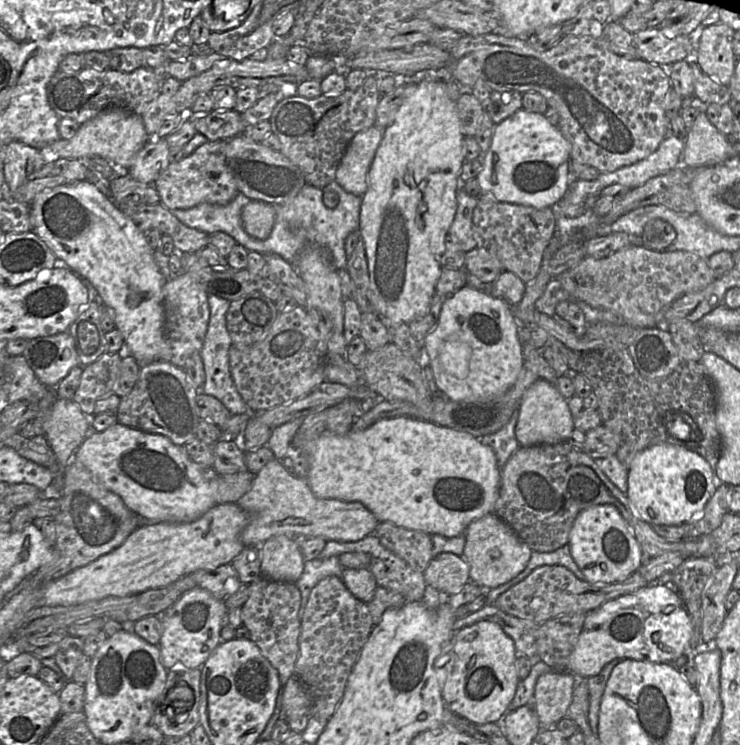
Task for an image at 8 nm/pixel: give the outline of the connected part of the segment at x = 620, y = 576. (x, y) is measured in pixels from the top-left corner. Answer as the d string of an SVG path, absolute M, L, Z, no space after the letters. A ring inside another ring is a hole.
M611 504L591 506L580 512L570 531L568 546L574 562L585 576L584 580L591 584L621 582L635 571L638 571L641 566L641 547L619 510Z

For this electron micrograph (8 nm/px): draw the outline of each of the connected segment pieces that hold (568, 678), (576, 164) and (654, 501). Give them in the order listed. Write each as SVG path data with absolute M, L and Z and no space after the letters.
M548 671L538 677L532 705L539 718L541 729L555 728L571 704L574 674Z
M496 33L479 36L465 34L450 54L452 61L447 67L464 89L471 90L481 80L492 90L516 90L521 94L537 91L546 98L548 106L558 111L558 128L571 145L571 181L578 179L577 174L585 166L605 173L634 164L653 153L670 132L665 98L672 85L667 67L616 54L603 37L563 35L553 47L540 51L523 37Z
M655 444L637 453L627 469L627 482L625 494L631 506L650 525L694 521L716 490L709 463L698 453L671 444Z

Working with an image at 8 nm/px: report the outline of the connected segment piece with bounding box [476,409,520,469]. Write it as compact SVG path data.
M518 409L513 412L509 421L500 430L492 434L476 437L481 443L490 446L494 450L497 465L500 469L504 467L520 446L515 436L517 419Z

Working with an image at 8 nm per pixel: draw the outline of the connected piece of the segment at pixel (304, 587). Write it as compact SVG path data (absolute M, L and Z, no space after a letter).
M338 556L305 560L303 572L295 582L301 594L299 619L303 616L309 595L314 586L326 577L336 576L341 579L343 571L344 567L340 564Z

